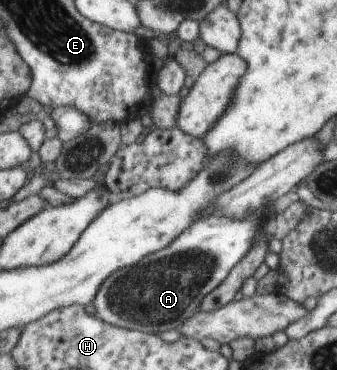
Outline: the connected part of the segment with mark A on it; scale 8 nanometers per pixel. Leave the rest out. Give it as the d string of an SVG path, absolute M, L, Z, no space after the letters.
M269 202L245 218L227 218L218 213L201 217L169 246L143 258L137 265L111 274L93 302L95 314L111 326L147 334L178 330L198 310L201 298L217 289L230 270L247 256L259 234L272 227L277 214L273 202Z

